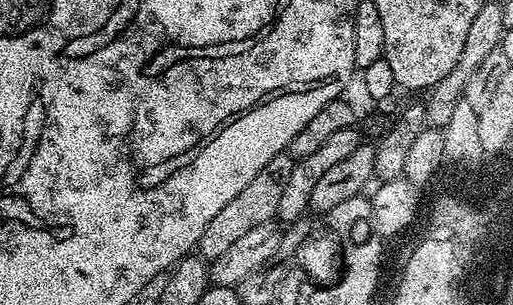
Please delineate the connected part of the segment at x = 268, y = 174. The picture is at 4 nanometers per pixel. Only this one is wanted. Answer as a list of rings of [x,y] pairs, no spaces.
[[[283,153],[272,157],[272,161],[268,161],[268,165],[264,165],[261,173],[252,177],[252,181],[248,181],[248,185],[244,185],[244,193],[236,193],[236,197],[232,197],[232,201],[228,201],[228,205],[224,205],[224,209],[220,209],[220,213],[216,213],[216,217],[212,217],[212,221],[208,221],[208,229],[204,229],[197,245],[197,254],[207,261],[212,261],[216,257],[220,257],[220,253],[225,253],[239,237],[244,237],[251,229],[256,229],[256,225],[271,222],[278,214],[280,193],[284,189],[284,181],[288,177],[288,173],[294,165],[295,160],[291,159],[289,154]]]

